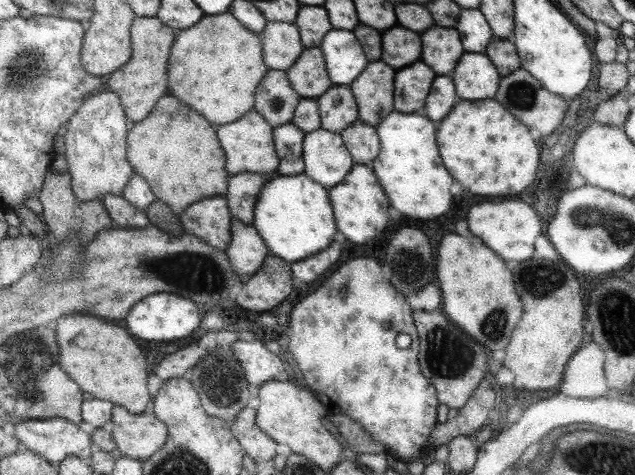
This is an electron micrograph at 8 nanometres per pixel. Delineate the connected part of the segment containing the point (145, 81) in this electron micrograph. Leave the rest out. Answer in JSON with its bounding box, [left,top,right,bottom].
[107,17,176,124]

